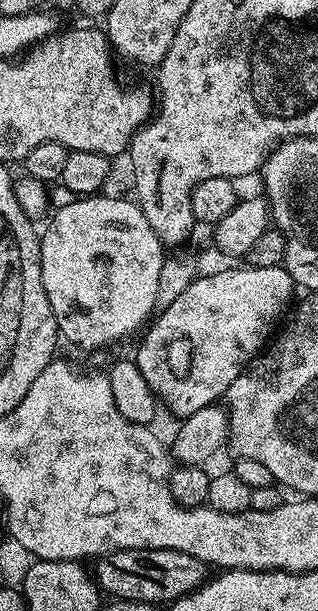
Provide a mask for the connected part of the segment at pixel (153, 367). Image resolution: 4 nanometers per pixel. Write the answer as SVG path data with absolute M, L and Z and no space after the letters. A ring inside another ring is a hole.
M244 267L225 268L214 276L198 275L191 286L187 286L187 290L183 290L183 294L179 294L179 298L175 298L175 302L171 302L165 312L157 312L152 323L144 329L145 337L137 348L137 356L135 355L139 374L147 378L147 386L151 386L164 411L166 408L167 411L174 412L177 418L195 414L195 410L203 410L209 404L217 404L231 382L235 382L235 378L239 378L242 371L257 359L294 303L295 285L285 267Z

